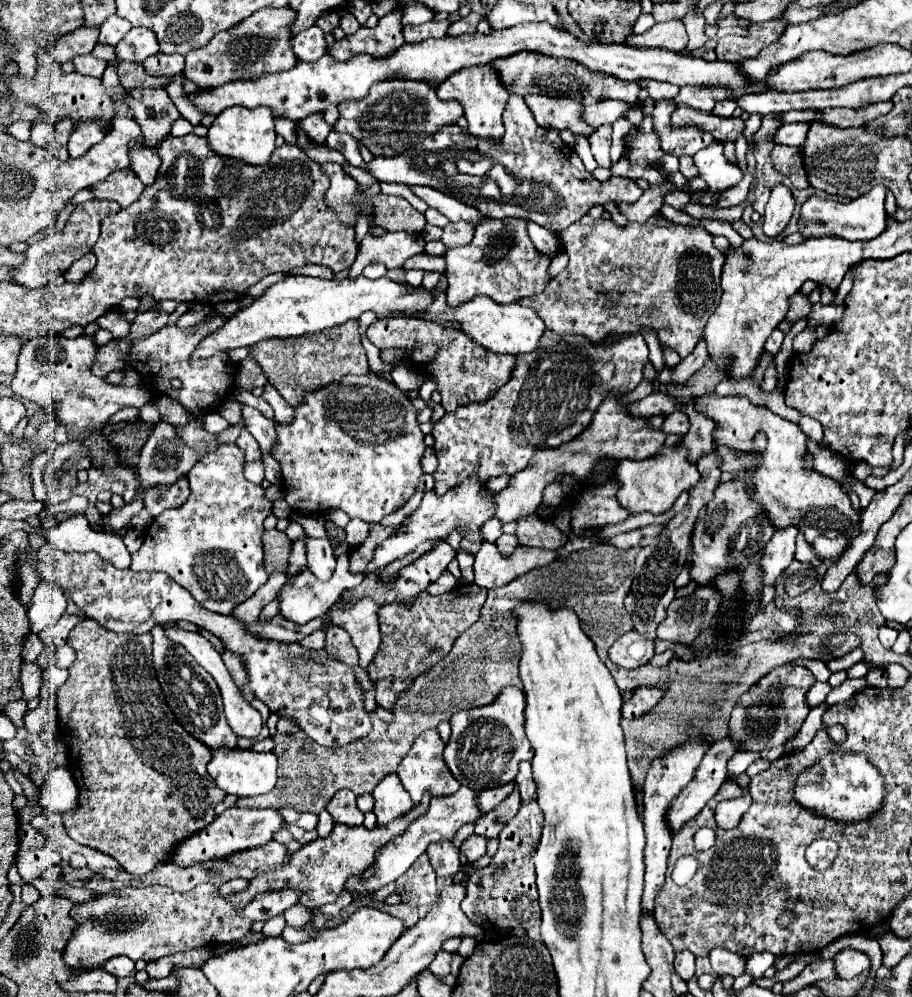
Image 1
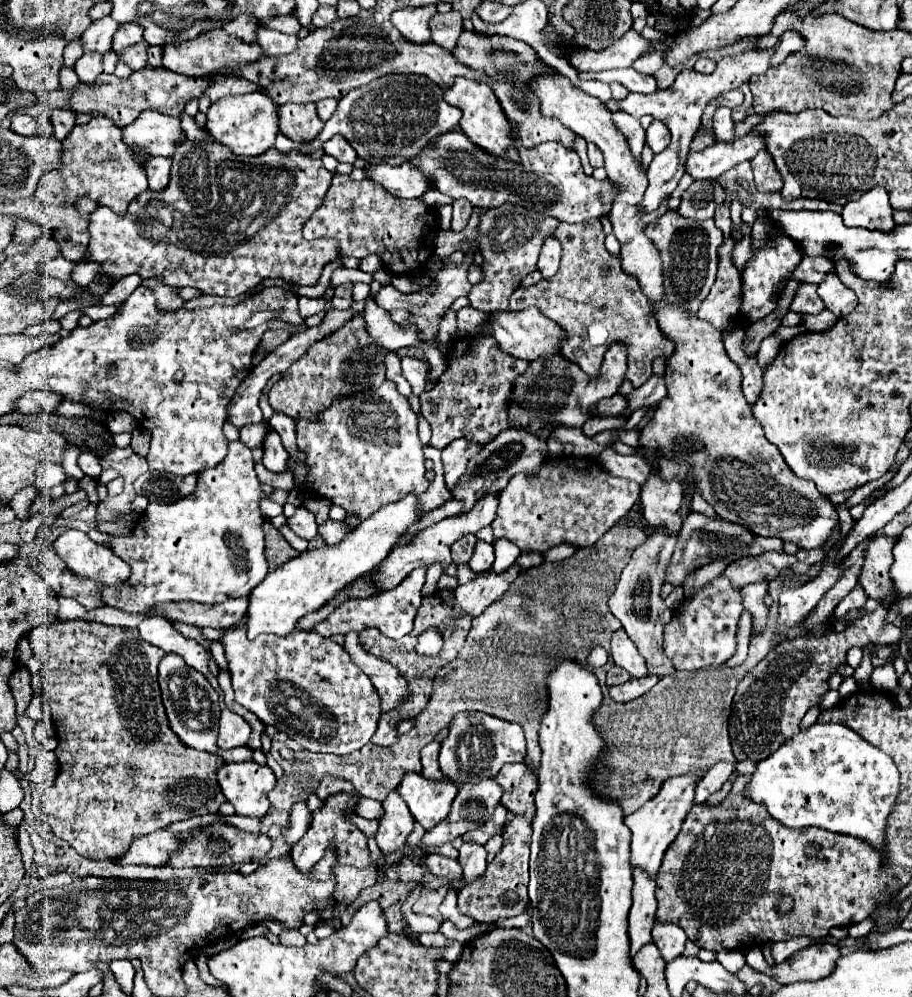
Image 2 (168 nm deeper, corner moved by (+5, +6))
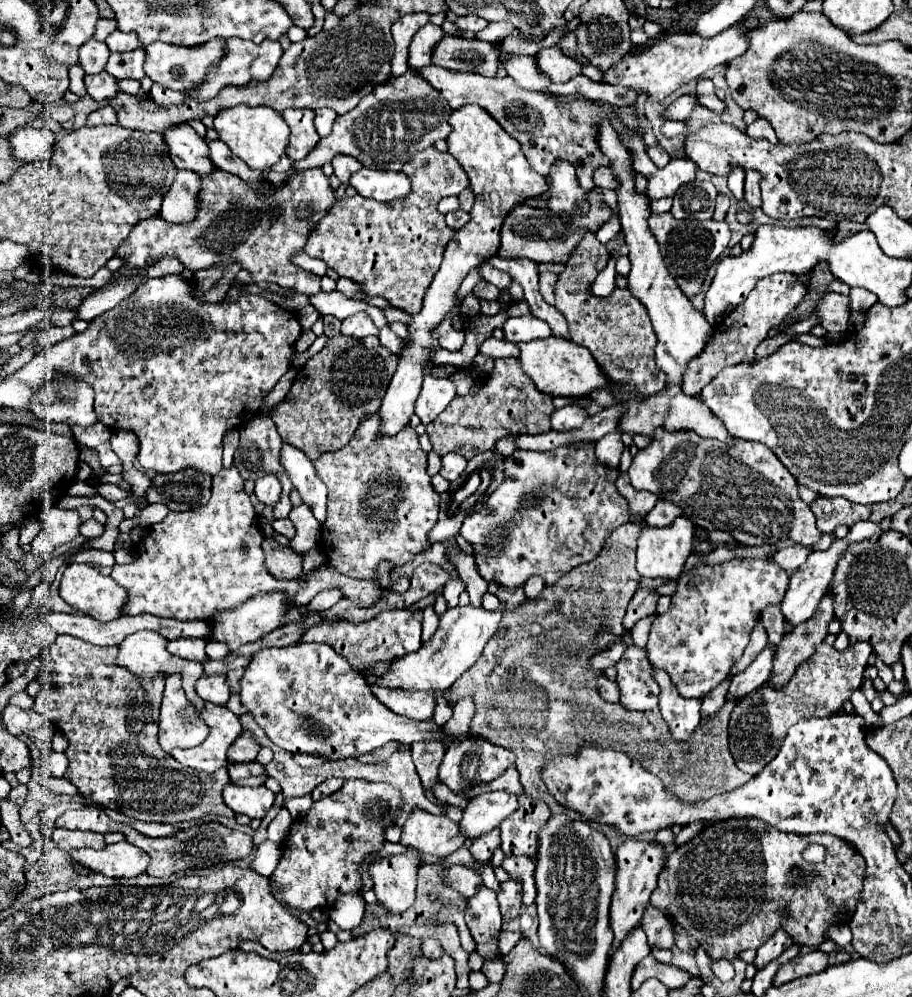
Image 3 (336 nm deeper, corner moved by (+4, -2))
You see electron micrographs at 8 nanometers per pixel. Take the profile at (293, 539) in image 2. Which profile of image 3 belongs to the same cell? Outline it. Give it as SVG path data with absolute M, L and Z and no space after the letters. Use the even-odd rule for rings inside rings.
M304 504L293 507L288 519L296 527L296 535L290 541L290 547L298 555L304 555L308 549L314 549L316 545L319 545L322 525L310 513L309 507L306 507Z

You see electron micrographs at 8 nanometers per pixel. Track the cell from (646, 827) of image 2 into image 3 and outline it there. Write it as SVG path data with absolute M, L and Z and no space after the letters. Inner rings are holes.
M628 839L622 843L616 851L616 861L618 861L618 871L616 871L616 891L612 895L612 907L610 907L610 927L614 933L614 943L612 943L612 955L620 947L620 943L630 935L632 929L636 929L642 921L644 913L644 903L650 899L652 891L656 889L658 873L662 871L662 855L664 849L658 843L652 841L636 841Z

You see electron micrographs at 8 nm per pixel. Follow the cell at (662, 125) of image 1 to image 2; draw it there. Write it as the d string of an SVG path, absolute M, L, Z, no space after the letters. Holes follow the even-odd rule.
M653 119L653 123L647 129L647 137L645 137L647 145L653 149L653 153L661 153L663 149L667 149L669 145L669 131L667 125L659 123L659 119Z

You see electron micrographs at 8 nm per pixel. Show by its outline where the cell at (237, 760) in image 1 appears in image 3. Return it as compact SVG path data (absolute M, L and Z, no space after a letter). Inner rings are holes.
M228 783L224 789L224 803L234 811L248 815L250 819L264 819L264 815L274 805L274 793L260 785L260 787L238 787Z

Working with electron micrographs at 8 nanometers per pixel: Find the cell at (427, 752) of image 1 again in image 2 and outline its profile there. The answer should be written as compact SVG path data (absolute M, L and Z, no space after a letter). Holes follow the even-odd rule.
M407 773L399 783L399 795L407 803L415 821L425 829L431 829L447 817L451 801L457 795L457 787L449 781L431 781L421 773Z

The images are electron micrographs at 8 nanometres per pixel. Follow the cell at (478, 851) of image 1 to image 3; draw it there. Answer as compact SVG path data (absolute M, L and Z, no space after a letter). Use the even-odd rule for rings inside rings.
M480 887L474 897L468 899L466 909L466 925L476 941L476 951L490 961L500 959L498 951L498 935L502 925L502 915L498 909L496 893L488 887Z

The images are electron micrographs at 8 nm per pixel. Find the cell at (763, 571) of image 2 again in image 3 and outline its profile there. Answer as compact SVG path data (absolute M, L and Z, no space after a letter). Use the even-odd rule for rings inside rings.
M790 545L790 547L782 547L782 551L778 551L774 555L774 561L780 563L788 575L792 575L804 561L806 557L812 553L812 547L802 547L802 545Z

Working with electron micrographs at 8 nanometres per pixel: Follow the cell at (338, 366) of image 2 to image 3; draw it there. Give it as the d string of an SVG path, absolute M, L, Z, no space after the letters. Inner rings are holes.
M336 335L328 339L326 347L302 367L302 377L294 381L286 401L270 415L282 441L304 451L310 461L316 461L322 453L342 449L360 421L378 411L380 399L396 371L396 363L398 355L382 347L378 337L366 337L362 341Z

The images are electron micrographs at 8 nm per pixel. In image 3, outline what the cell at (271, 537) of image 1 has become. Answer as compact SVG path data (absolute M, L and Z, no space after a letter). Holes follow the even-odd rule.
M266 537L262 543L266 569L276 579L298 579L302 575L302 555L290 547L278 545L272 537Z

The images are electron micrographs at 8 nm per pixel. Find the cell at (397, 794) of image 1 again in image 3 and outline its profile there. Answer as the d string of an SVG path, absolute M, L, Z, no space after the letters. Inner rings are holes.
M408 849L406 855L378 859L368 867L368 873L374 881L378 905L388 913L402 913L414 903L418 877L416 849Z

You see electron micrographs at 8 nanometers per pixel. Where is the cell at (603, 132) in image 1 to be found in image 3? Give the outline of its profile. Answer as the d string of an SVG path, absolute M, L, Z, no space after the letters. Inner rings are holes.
M600 167L594 173L594 183L602 189L616 189L616 175L612 175L612 169L608 167Z

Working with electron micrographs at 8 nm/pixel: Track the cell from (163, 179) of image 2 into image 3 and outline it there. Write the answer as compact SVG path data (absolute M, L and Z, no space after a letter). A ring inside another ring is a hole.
M178 171L176 181L164 195L160 217L164 217L168 223L174 225L192 221L198 211L198 193L200 193L200 175L192 171Z

